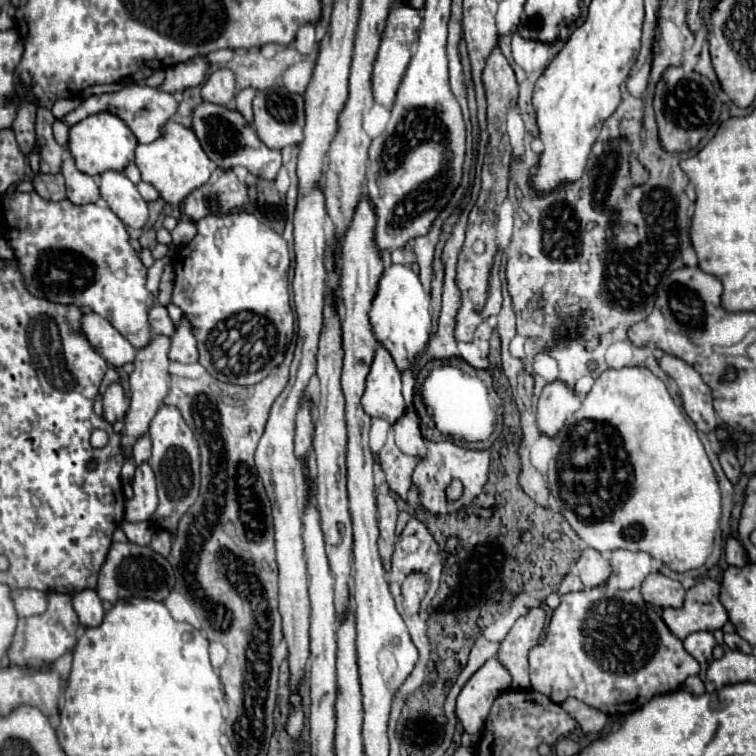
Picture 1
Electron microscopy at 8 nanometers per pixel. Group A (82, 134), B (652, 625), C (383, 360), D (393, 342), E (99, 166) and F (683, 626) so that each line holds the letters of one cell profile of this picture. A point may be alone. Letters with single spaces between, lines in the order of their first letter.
A E
B
C
D
F

